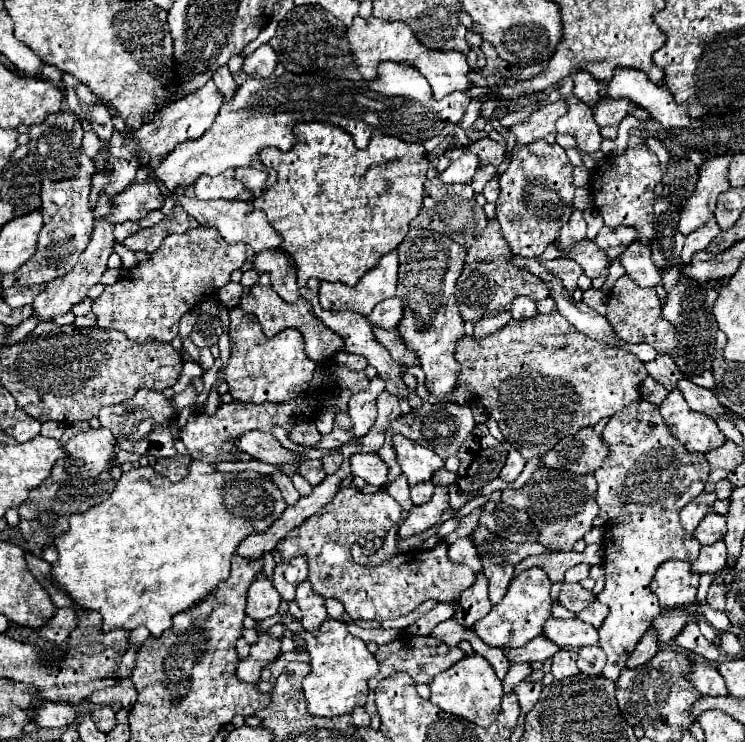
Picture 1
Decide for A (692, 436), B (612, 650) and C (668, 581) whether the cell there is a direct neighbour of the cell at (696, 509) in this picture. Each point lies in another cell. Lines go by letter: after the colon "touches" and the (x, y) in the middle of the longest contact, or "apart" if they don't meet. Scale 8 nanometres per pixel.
A: apart
B: touches (681, 510)
C: apart

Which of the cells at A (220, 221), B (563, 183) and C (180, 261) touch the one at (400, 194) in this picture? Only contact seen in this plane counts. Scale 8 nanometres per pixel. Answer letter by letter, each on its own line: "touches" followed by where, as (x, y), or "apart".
A: touches (268, 221)
B: apart
C: apart

